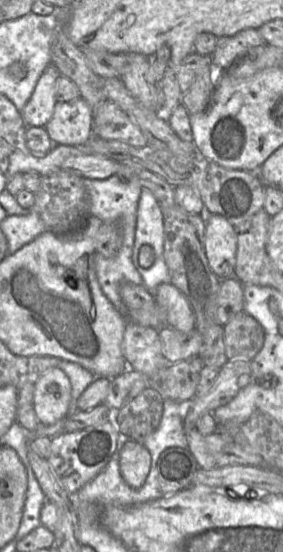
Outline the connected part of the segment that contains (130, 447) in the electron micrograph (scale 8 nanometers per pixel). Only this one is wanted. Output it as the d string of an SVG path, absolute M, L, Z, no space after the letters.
M121 437L119 468L123 480L132 488L141 487L150 471L151 456L142 443Z

